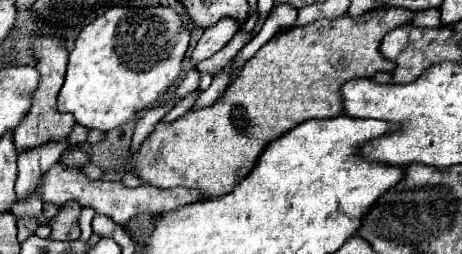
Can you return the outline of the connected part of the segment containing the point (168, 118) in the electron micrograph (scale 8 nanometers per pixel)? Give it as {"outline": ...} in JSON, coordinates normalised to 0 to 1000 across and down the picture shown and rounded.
{"outline":[[[416,362],[394,394],[387,394],[385,406],[379,413],[372,437],[359,449],[348,476],[353,480],[372,480],[394,457],[398,457],[411,425],[420,413],[420,402],[429,386],[429,366]]]}

